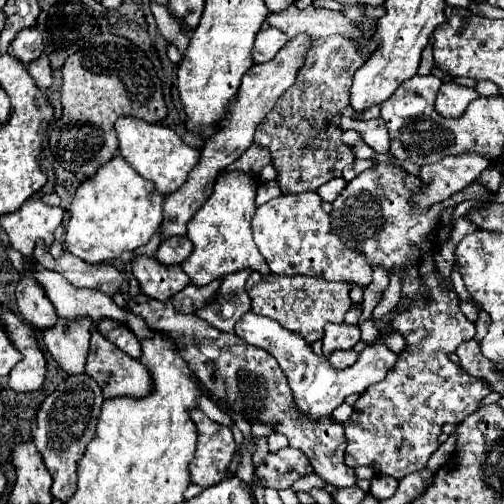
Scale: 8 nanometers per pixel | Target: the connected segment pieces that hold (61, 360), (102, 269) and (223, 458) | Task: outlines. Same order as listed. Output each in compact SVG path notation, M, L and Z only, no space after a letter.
M60 320L52 330L44 330L42 340L46 350L52 354L58 372L64 372L68 376L84 374L90 332L92 322L72 322L72 326L64 326L64 322Z
M36 242L34 250L34 260L38 260L42 266L48 266L50 270L60 272L68 282L80 288L94 288L100 290L108 296L112 296L120 284L122 284L122 274L112 266L112 264L100 264L100 266L88 266L86 262L80 262L80 258L62 252L62 256L54 258L44 242Z
M192 408L190 420L198 428L196 456L188 464L192 484L210 488L228 476L230 464L234 460L236 442L228 426L216 424L200 408Z

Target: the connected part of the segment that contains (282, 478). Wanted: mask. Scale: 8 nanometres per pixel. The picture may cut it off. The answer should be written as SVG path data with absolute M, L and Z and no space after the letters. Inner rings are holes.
M282 448L278 452L268 452L262 462L256 466L256 476L266 488L282 490L290 488L298 478L312 472L312 466L308 464L308 458L302 454L302 450L296 448Z

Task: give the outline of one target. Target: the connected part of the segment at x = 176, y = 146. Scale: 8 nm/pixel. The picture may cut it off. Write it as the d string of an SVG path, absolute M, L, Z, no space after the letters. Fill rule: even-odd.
M124 116L116 120L116 134L118 134L118 148L120 156L142 176L154 182L156 190L160 194L170 194L172 190L178 190L184 184L184 178L188 178L192 166L200 160L200 152L188 144L182 142L182 138L160 124L148 124L140 118Z

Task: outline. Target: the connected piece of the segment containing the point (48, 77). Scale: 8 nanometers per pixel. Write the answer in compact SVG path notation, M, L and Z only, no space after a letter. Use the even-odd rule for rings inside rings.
M42 54L42 56L36 58L36 60L32 60L32 62L28 64L28 72L32 74L32 78L36 80L36 84L38 84L42 90L52 84L52 68L50 68L50 60L48 60L46 54Z

